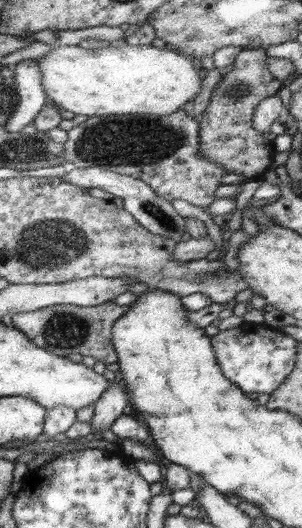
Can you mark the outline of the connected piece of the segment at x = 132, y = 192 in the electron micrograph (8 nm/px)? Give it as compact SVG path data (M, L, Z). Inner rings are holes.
M72 166L68 168L67 173L60 178L62 178L64 182L74 183L74 185L82 189L98 187L98 189L104 189L104 191L108 191L108 193L113 193L114 197L121 197L124 201L124 209L128 210L128 213L132 214L142 227L156 235L172 239L174 244L180 243L183 239L187 238L184 216L180 216L178 212L174 210L171 201L162 199L154 189L144 183L144 181L140 181L140 179L120 175L100 166L89 168Z

